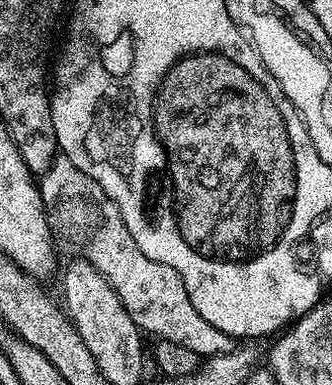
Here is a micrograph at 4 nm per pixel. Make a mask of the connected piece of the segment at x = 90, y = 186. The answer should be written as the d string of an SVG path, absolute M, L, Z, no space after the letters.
M57 158L50 166L50 170L39 177L38 187L40 201L44 204L44 213L48 219L48 225L52 227L53 237L60 239L61 236L74 251L78 252L76 254L86 262L90 262L90 266L94 266L94 270L98 270L98 274L102 274L102 278L110 282L122 306L126 306L126 314L134 318L141 333L148 335L149 332L152 338L169 339L170 342L186 346L199 358L221 356L233 348L233 337L210 326L210 322L206 322L206 318L202 318L202 314L194 310L194 302L190 302L190 294L186 294L186 286L180 275L170 266L162 262L154 262L146 258L146 254L142 254L142 250L138 248L138 242L134 242L130 230L126 228L120 207L114 203L111 196L106 194L106 190L102 190L102 186L98 186L98 182L94 182L94 178L90 178L90 174L82 174L82 170L74 166L74 162Z

